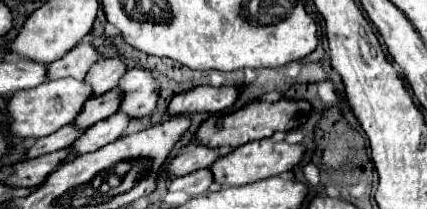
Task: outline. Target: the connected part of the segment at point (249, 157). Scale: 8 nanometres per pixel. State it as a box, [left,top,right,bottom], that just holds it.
[210,139,306,187]

